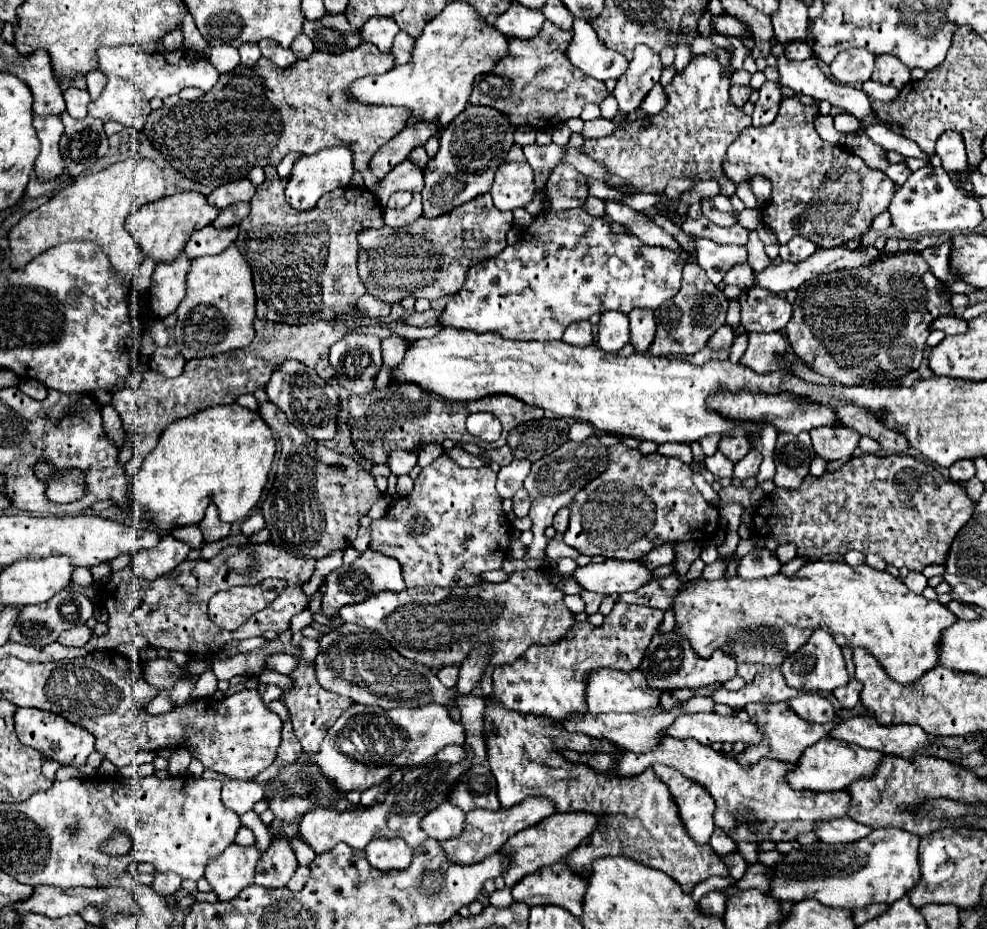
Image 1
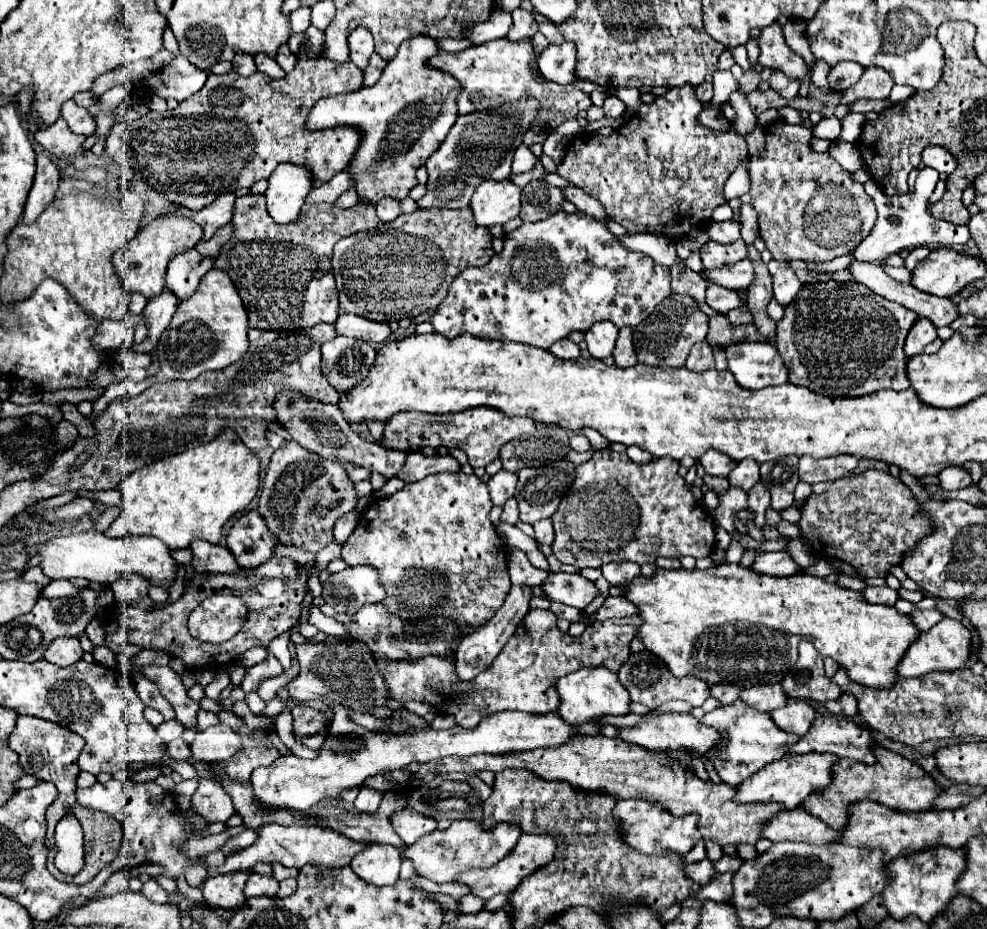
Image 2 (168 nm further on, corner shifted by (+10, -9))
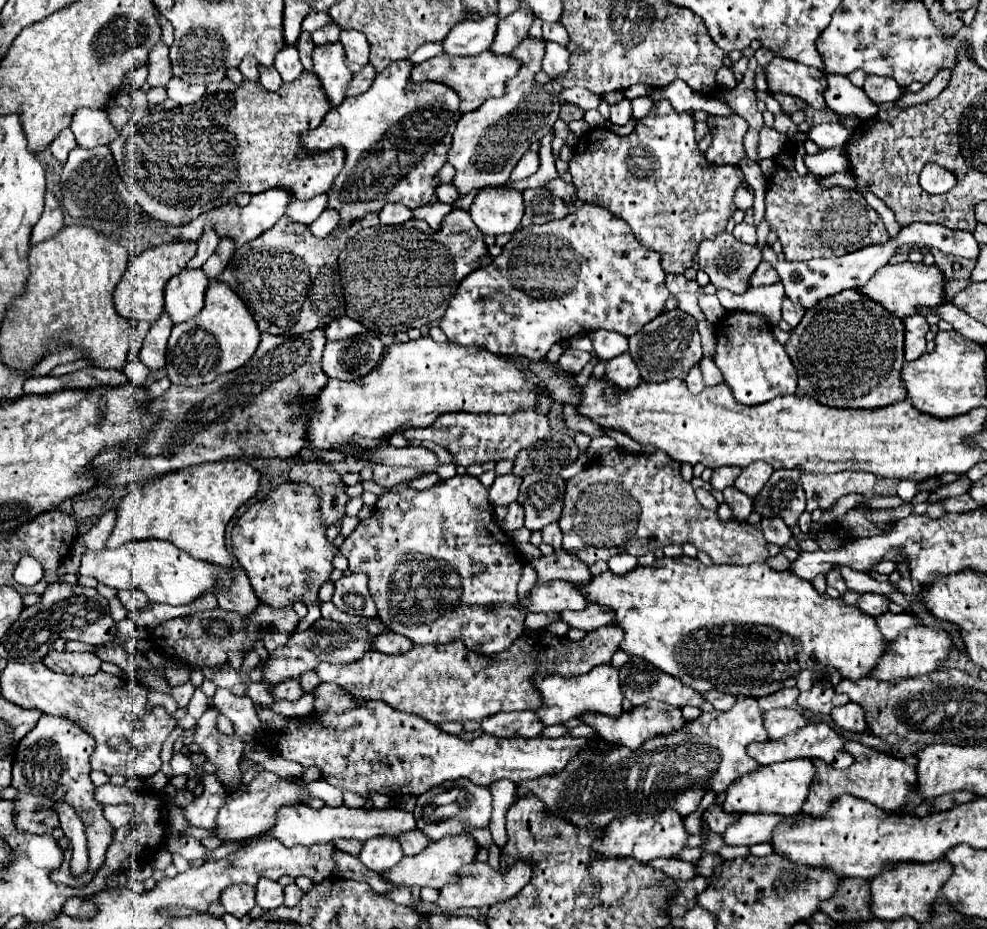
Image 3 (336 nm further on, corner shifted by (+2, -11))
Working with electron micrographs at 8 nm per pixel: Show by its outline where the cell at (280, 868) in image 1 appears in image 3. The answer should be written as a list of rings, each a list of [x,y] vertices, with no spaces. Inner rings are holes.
[[[262,878],[256,886],[256,904],[264,910],[276,910],[278,906],[282,906],[284,900],[284,888],[274,882],[274,880],[266,880]]]

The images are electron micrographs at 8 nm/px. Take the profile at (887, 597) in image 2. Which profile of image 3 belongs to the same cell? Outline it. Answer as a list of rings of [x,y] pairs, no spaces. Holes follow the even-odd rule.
[[[862,594],[856,602],[858,610],[866,612],[868,616],[878,616],[888,610],[888,598],[882,594]]]

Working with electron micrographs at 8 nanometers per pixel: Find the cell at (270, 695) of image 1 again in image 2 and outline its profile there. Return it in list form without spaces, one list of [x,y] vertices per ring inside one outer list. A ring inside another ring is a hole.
[[[268,653],[268,658],[264,660],[264,662],[258,662],[258,664],[254,664],[252,668],[248,668],[246,670],[246,678],[244,678],[244,682],[242,682],[242,690],[246,692],[246,694],[250,694],[254,688],[258,688],[264,680],[270,680],[270,678],[274,678],[274,676],[280,676],[284,672],[284,668],[282,668],[282,664],[278,662],[278,658],[274,658],[274,656]]]

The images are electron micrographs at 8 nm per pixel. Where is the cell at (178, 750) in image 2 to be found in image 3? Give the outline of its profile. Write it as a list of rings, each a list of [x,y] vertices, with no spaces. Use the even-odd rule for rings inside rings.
[[[204,776],[202,786],[204,792],[184,808],[184,818],[190,826],[212,830],[218,810],[226,800],[226,792],[222,784],[216,780],[216,776]]]

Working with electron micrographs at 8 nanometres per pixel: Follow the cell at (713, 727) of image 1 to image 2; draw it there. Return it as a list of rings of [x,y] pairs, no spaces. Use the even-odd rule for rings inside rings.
[[[660,714],[654,718],[646,718],[644,722],[632,726],[632,728],[622,728],[620,738],[626,742],[640,744],[648,750],[682,750],[682,752],[690,752],[690,754],[698,754],[698,756],[702,756],[710,746],[720,742],[718,730],[714,730],[712,726],[708,728],[708,726],[700,724],[690,714]]]

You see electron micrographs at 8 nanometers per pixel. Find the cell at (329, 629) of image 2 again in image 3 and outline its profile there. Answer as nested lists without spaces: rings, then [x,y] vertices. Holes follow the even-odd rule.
[[[284,482],[238,518],[232,530],[232,552],[246,570],[260,602],[272,608],[288,608],[296,602],[310,604],[318,600],[320,586],[334,570],[332,560],[338,548],[326,538],[314,488]]]

